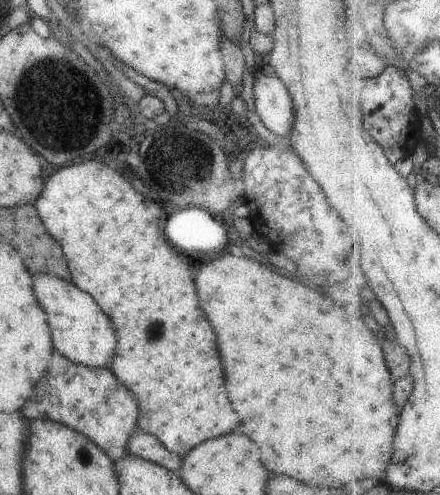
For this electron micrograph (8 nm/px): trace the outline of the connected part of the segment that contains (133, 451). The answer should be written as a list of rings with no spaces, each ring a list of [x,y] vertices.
[[[139,429],[128,440],[128,453],[149,462],[161,465],[163,468],[182,476],[182,456],[170,452],[156,436],[150,436]]]

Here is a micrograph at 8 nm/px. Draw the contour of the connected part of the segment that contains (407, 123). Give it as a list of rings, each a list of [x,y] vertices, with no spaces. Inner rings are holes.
[[[392,64],[380,76],[369,78],[363,84],[361,102],[365,128],[385,149],[392,164],[398,164],[412,156],[424,137],[424,132],[420,130],[423,116],[416,106],[416,90],[406,72]]]

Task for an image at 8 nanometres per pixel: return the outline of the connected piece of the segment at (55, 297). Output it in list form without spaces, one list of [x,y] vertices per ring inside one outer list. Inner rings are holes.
[[[34,274],[34,294],[48,314],[48,324],[52,328],[54,348],[72,360],[74,364],[88,368],[109,368],[110,360],[116,352],[116,332],[110,318],[102,312],[96,300],[77,288],[71,280],[64,280],[54,274]]]

